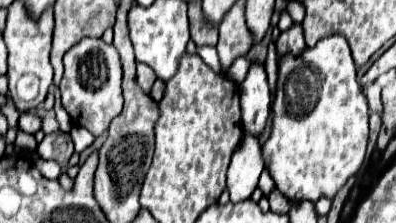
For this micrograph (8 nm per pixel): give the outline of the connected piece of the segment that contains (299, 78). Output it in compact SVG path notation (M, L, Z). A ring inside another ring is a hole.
M342 35L322 37L316 47L304 47L300 55L282 55L278 59L278 83L272 103L272 131L262 145L266 169L276 181L276 189L298 203L302 199L316 201L320 197L332 199L336 191L360 169L368 143L368 99L358 83L356 63L350 45Z

